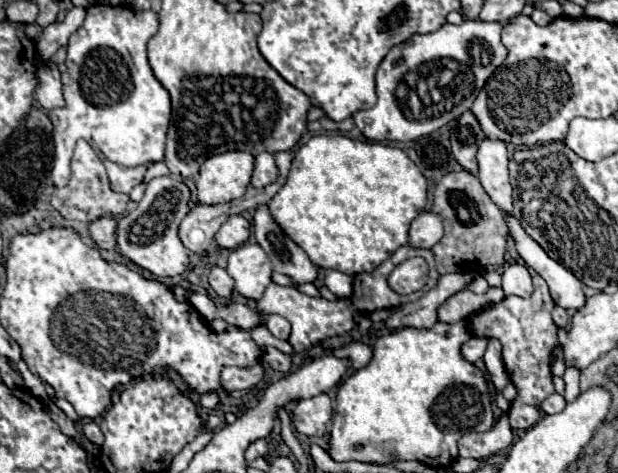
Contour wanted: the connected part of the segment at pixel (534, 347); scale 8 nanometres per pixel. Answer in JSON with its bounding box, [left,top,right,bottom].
[465,275,561,429]

